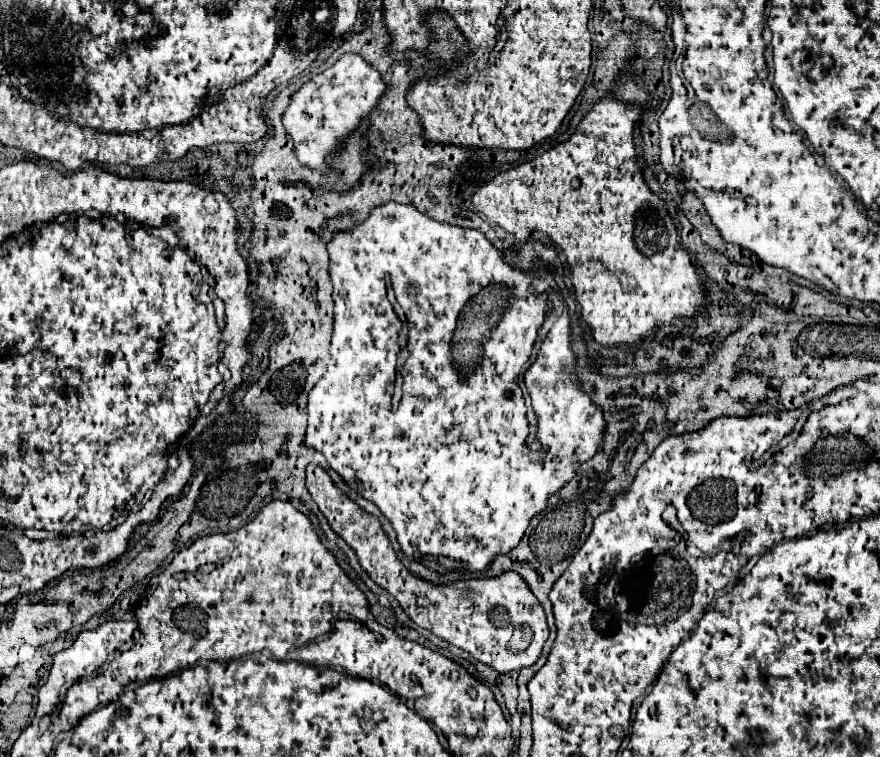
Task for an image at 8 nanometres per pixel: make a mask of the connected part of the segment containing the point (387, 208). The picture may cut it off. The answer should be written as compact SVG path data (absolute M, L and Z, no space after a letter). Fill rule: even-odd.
M393 201L383 205L383 207L377 207L371 213L371 217L365 223L357 225L353 231L335 233L331 243L327 245L327 251L329 251L329 275L331 275L331 281L333 281L333 287L335 287L335 293L333 293L333 299L335 299L335 329L333 329L333 339L331 339L331 361L329 361L327 373L309 393L309 407L307 407L309 427L307 427L305 443L309 447L321 451L327 457L327 463L345 481L351 483L351 489L359 491L365 499L373 501L381 509L381 513L393 523L393 527L397 531L397 541L399 541L405 555L416 556L417 549L421 556L431 556L435 559L449 557L449 559L455 559L455 563L459 563L459 565L467 563L469 571L475 571L479 567L481 567L479 571L483 571L483 569L489 567L489 563L499 553L509 553L513 547L519 545L521 537L525 535L525 531L529 527L531 517L535 517L537 513L541 513L547 507L547 497L551 493L555 493L557 489L561 489L567 481L571 481L577 467L583 461L591 459L595 455L597 447L603 441L603 431L605 431L603 413L579 389L579 381L575 381L575 357L573 357L571 339L569 339L569 315L567 315L563 301L559 301L559 295L555 293L553 273L549 273L543 267L543 263L539 265L539 275L525 273L525 271L519 271L519 269L511 269L505 263L503 255L485 239L483 233L479 233L475 229L463 229L463 227L453 227L453 225L447 225L447 223L437 223L437 221L429 219L427 215L419 213L413 205L399 205L399 203L393 203ZM453 249L459 251L459 253L469 251L471 259L463 259L463 263L459 259L459 263L457 263L457 255L453 255ZM475 269L477 269L479 289L481 289L481 285L483 287L485 285L507 285L507 289L511 289L511 297L507 297L507 311L503 311L503 321L499 321L499 325L495 325L495 333L491 333L491 337L487 337L485 347L477 353L473 353L469 349L471 335L469 335L469 331L465 331L465 325L463 325L463 317L467 315L467 313L463 313L463 309L465 309L467 301L471 301L471 297L475 297L473 291L477 289L473 285ZM385 275L391 277L395 297L397 297L399 305L403 307L405 319L407 319L407 351L409 351L409 357L405 359L403 365L397 365L397 351L399 351L397 333L399 333L399 329L397 329L397 315L395 315L391 303L387 301ZM523 371L531 371L529 395L531 395L533 411L535 411L537 423L539 423L533 439L529 439L531 427L529 427L529 421L527 421L527 415L525 415L527 405L525 405L523 391L521 391L521 373ZM397 373L403 377L403 399L401 399L397 411L391 411L391 395L393 395L393 385L395 385Z

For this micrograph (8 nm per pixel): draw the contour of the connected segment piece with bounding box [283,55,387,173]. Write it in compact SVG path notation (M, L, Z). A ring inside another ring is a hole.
M343 55L333 67L307 81L291 97L291 103L283 115L283 125L295 141L297 159L307 167L325 173L325 157L335 151L337 139L343 139L347 133L355 131L359 121L369 117L369 113L377 107L385 91L387 85L379 71L365 63L359 55Z

